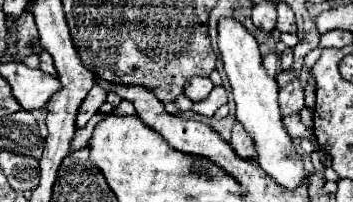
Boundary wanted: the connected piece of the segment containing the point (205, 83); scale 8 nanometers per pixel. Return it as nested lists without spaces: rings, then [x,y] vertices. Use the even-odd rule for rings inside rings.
[[[195,76],[191,82],[187,82],[187,90],[185,90],[185,96],[189,96],[193,102],[199,102],[203,98],[207,98],[211,94],[211,90],[215,88],[215,84],[209,80],[209,78],[201,78],[201,76]]]

